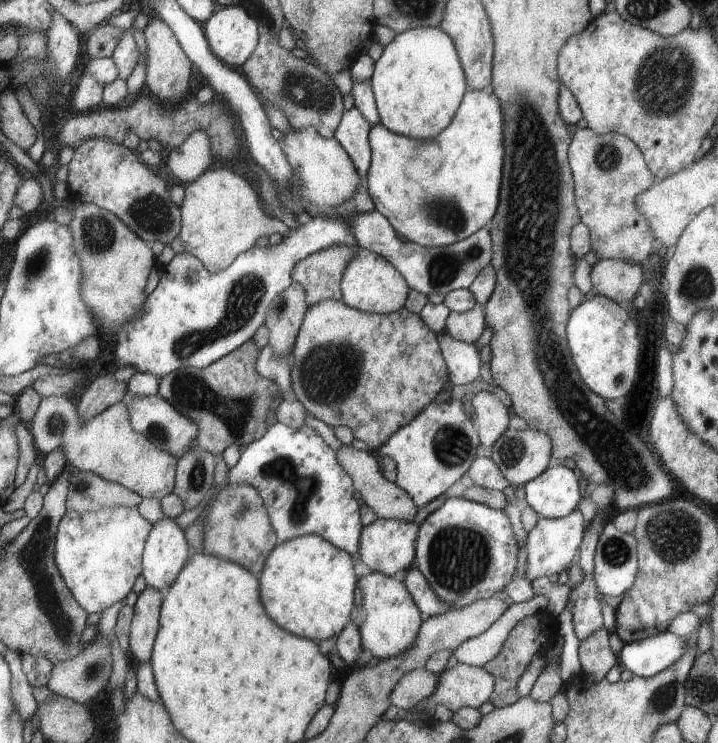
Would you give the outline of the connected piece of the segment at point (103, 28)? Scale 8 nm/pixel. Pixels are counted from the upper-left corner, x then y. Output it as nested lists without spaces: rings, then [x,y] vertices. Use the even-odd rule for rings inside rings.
[[[111,20],[101,23],[86,40],[86,52],[91,58],[112,57],[120,38],[126,34],[124,28],[118,28]]]

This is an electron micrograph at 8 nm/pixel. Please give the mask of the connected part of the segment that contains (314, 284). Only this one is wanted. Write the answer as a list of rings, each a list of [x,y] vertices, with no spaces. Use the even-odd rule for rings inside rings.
[[[330,246],[298,260],[293,269],[293,282],[305,286],[306,304],[314,306],[322,300],[341,300],[342,272],[356,256],[359,246]]]

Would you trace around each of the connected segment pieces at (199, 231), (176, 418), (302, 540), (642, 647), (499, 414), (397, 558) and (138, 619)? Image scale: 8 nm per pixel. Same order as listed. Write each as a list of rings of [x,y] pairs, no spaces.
[[[212,168],[206,170],[197,180],[188,184],[184,202],[182,202],[182,232],[180,240],[184,242],[186,252],[196,256],[201,264],[209,270],[210,273],[220,272],[230,267],[242,252],[249,250],[256,244],[260,236],[269,236],[270,234],[280,233],[282,236],[288,236],[290,229],[284,222],[278,218],[272,218],[264,214],[262,204],[258,202],[258,196],[254,188],[239,176],[232,172],[230,168]]]
[[[159,395],[151,396],[130,396],[125,400],[129,408],[130,424],[133,424],[134,430],[144,434],[149,438],[157,448],[171,453],[172,457],[179,458],[182,454],[189,452],[193,448],[194,438],[198,435],[198,424],[182,416],[174,405]]]
[[[303,535],[290,538],[286,542],[279,542],[277,547],[270,552],[262,572],[258,577],[262,606],[276,624],[286,628],[287,632],[295,636],[308,638],[314,641],[336,639],[336,652],[342,660],[349,664],[355,664],[361,653],[360,632],[358,626],[352,624],[350,612],[354,606],[354,590],[358,584],[358,578],[354,574],[354,562],[352,556],[348,558],[348,552],[330,544],[328,540],[319,535]]]
[[[665,631],[643,640],[619,644],[618,649],[618,666],[622,671],[628,670],[634,677],[649,678],[684,656],[686,640]]]
[[[488,390],[474,395],[471,407],[482,444],[493,447],[496,440],[508,429],[509,411],[502,400]]]
[[[465,473],[455,484],[450,486],[447,492],[438,496],[435,500],[419,508],[416,518],[412,522],[395,519],[377,519],[376,522],[365,526],[361,534],[361,547],[359,550],[360,560],[370,568],[372,572],[382,572],[386,576],[399,576],[404,579],[404,575],[410,568],[415,566],[415,542],[419,526],[430,515],[435,512],[448,498],[465,497],[466,492],[474,485],[472,478]]]
[[[147,588],[138,596],[128,632],[129,650],[139,664],[151,662],[151,653],[159,630],[159,617],[165,592]]]

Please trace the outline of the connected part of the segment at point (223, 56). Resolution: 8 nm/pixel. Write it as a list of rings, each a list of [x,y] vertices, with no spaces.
[[[227,5],[204,24],[206,40],[216,57],[234,68],[242,67],[260,43],[256,14],[246,6]]]

